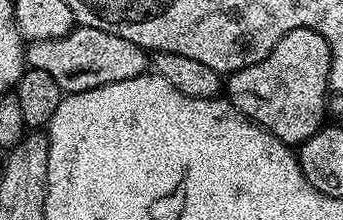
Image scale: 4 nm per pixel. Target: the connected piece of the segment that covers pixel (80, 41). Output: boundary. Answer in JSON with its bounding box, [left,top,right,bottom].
[24,26,150,94]

